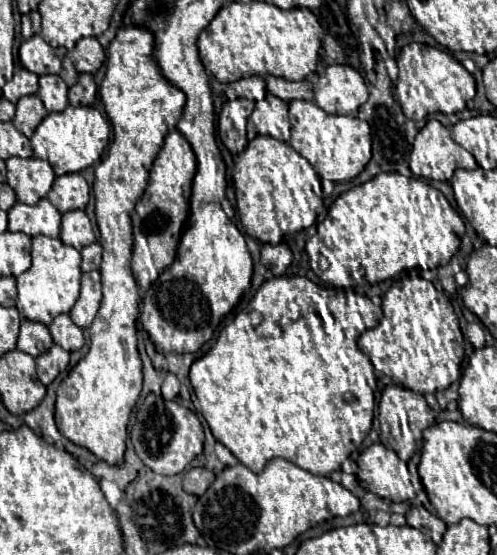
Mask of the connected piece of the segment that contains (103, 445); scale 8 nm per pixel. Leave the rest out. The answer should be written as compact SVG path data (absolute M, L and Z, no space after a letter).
M125 26L117 32L109 46L107 58L107 72L99 88L99 96L105 104L105 112L113 126L113 144L95 168L95 182L92 193L95 198L95 218L101 232L101 246L103 246L103 262L101 262L101 282L103 282L103 302L101 308L89 326L89 352L73 366L69 376L57 388L57 412L55 422L59 432L69 438L73 444L91 450L99 460L109 464L123 462L123 450L127 440L127 422L129 414L141 394L143 382L143 364L137 350L137 318L139 318L139 288L131 272L131 248L133 248L133 226L131 226L131 212L135 210L137 200L143 196L149 180L149 170L153 160L157 158L165 136L175 130L183 106L185 94L169 84L157 64L151 58L153 54L153 34L141 26Z

